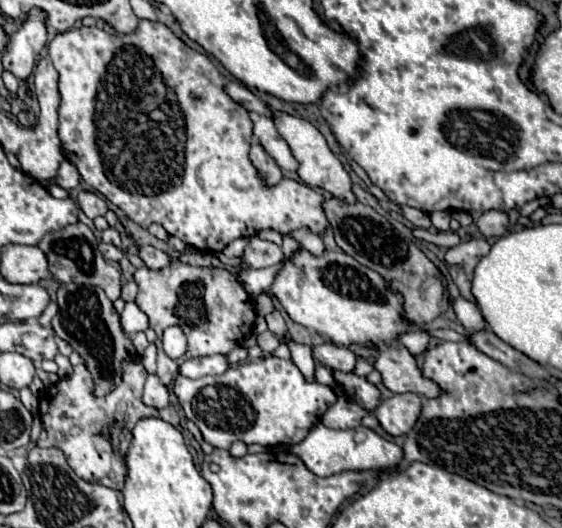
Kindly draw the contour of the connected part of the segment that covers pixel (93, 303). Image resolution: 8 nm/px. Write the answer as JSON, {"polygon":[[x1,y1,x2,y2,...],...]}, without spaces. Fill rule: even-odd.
{"polygon":[[61,284,57,292,57,302,59,314,51,320,55,336,65,340,73,348,73,352,81,356,81,362,85,364,85,368,89,368,93,376,95,394,107,396,109,392,113,392,113,388,117,388,117,384,121,384,123,362,137,358,137,350,131,342,131,336,123,330,113,302,105,296,101,288,77,284]]}

